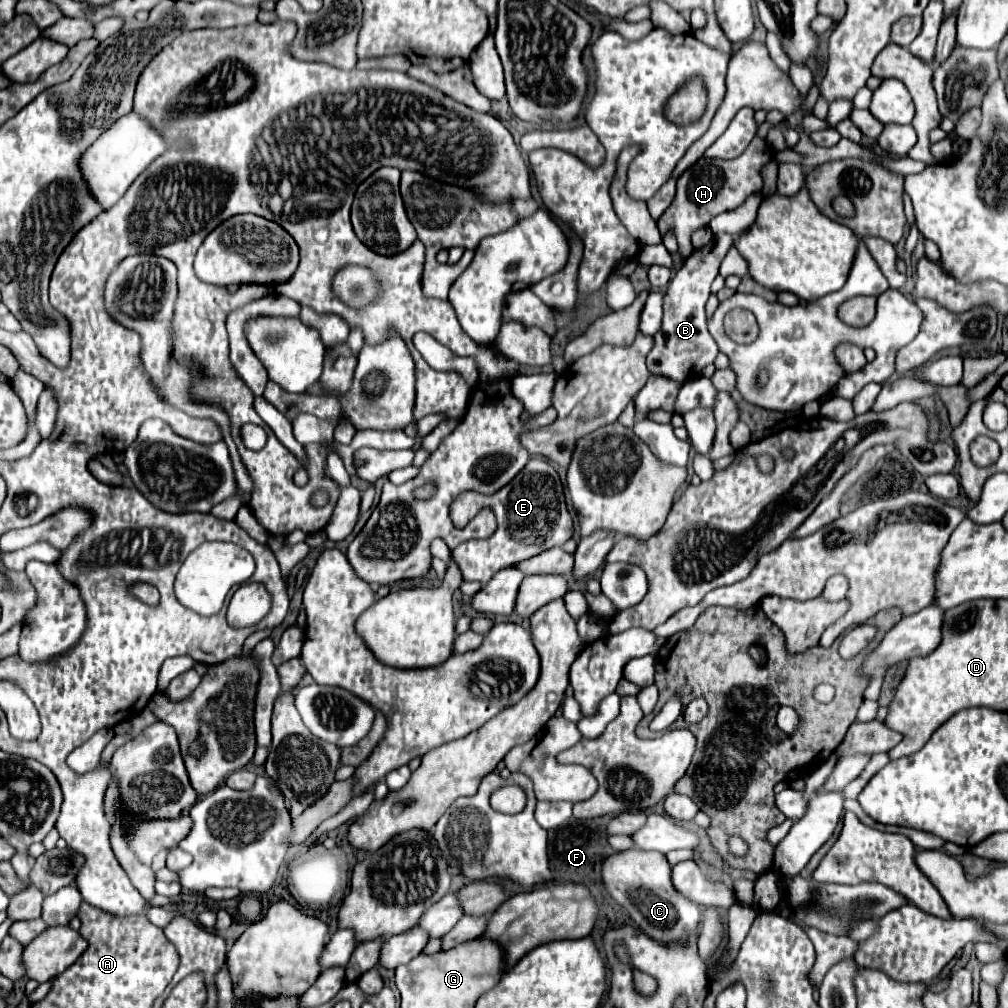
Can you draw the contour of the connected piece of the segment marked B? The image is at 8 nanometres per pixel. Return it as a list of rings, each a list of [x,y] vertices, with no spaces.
[[[716,235],[706,247],[694,249],[694,253],[684,261],[682,269],[668,283],[662,333],[658,331],[658,335],[654,335],[654,349],[646,359],[652,375],[668,377],[676,383],[686,383],[694,377],[700,377],[704,367],[714,363],[718,355],[718,345],[706,329],[706,301],[710,297],[710,285],[716,279],[720,263],[732,243],[734,239],[730,235]]]

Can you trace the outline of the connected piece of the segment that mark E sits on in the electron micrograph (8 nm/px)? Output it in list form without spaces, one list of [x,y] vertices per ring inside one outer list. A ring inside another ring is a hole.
[[[530,459],[528,465],[506,485],[498,495],[462,495],[462,499],[454,501],[452,507],[452,523],[454,527],[466,527],[482,509],[492,509],[498,519],[498,529],[490,539],[466,541],[454,549],[454,561],[462,571],[464,581],[480,581],[488,583],[494,573],[504,567],[514,567],[524,559],[530,559],[544,551],[544,545],[538,545],[534,535],[546,535],[548,549],[564,545],[574,535],[574,523],[564,503],[562,485],[558,473],[548,461]],[[518,535],[532,535],[530,539],[522,539]]]

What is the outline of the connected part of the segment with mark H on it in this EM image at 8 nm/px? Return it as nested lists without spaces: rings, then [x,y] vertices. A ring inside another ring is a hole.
[[[754,137],[746,151],[738,155],[736,159],[710,159],[702,157],[698,159],[690,169],[686,169],[678,179],[678,191],[674,197],[674,203],[664,211],[664,215],[658,219],[658,229],[664,235],[666,231],[672,231],[678,239],[680,255],[686,259],[692,253],[692,233],[706,227],[710,219],[714,219],[718,213],[724,213],[728,209],[740,207],[752,193],[762,191],[762,167],[772,159],[772,151],[768,149],[766,141],[760,137]]]

